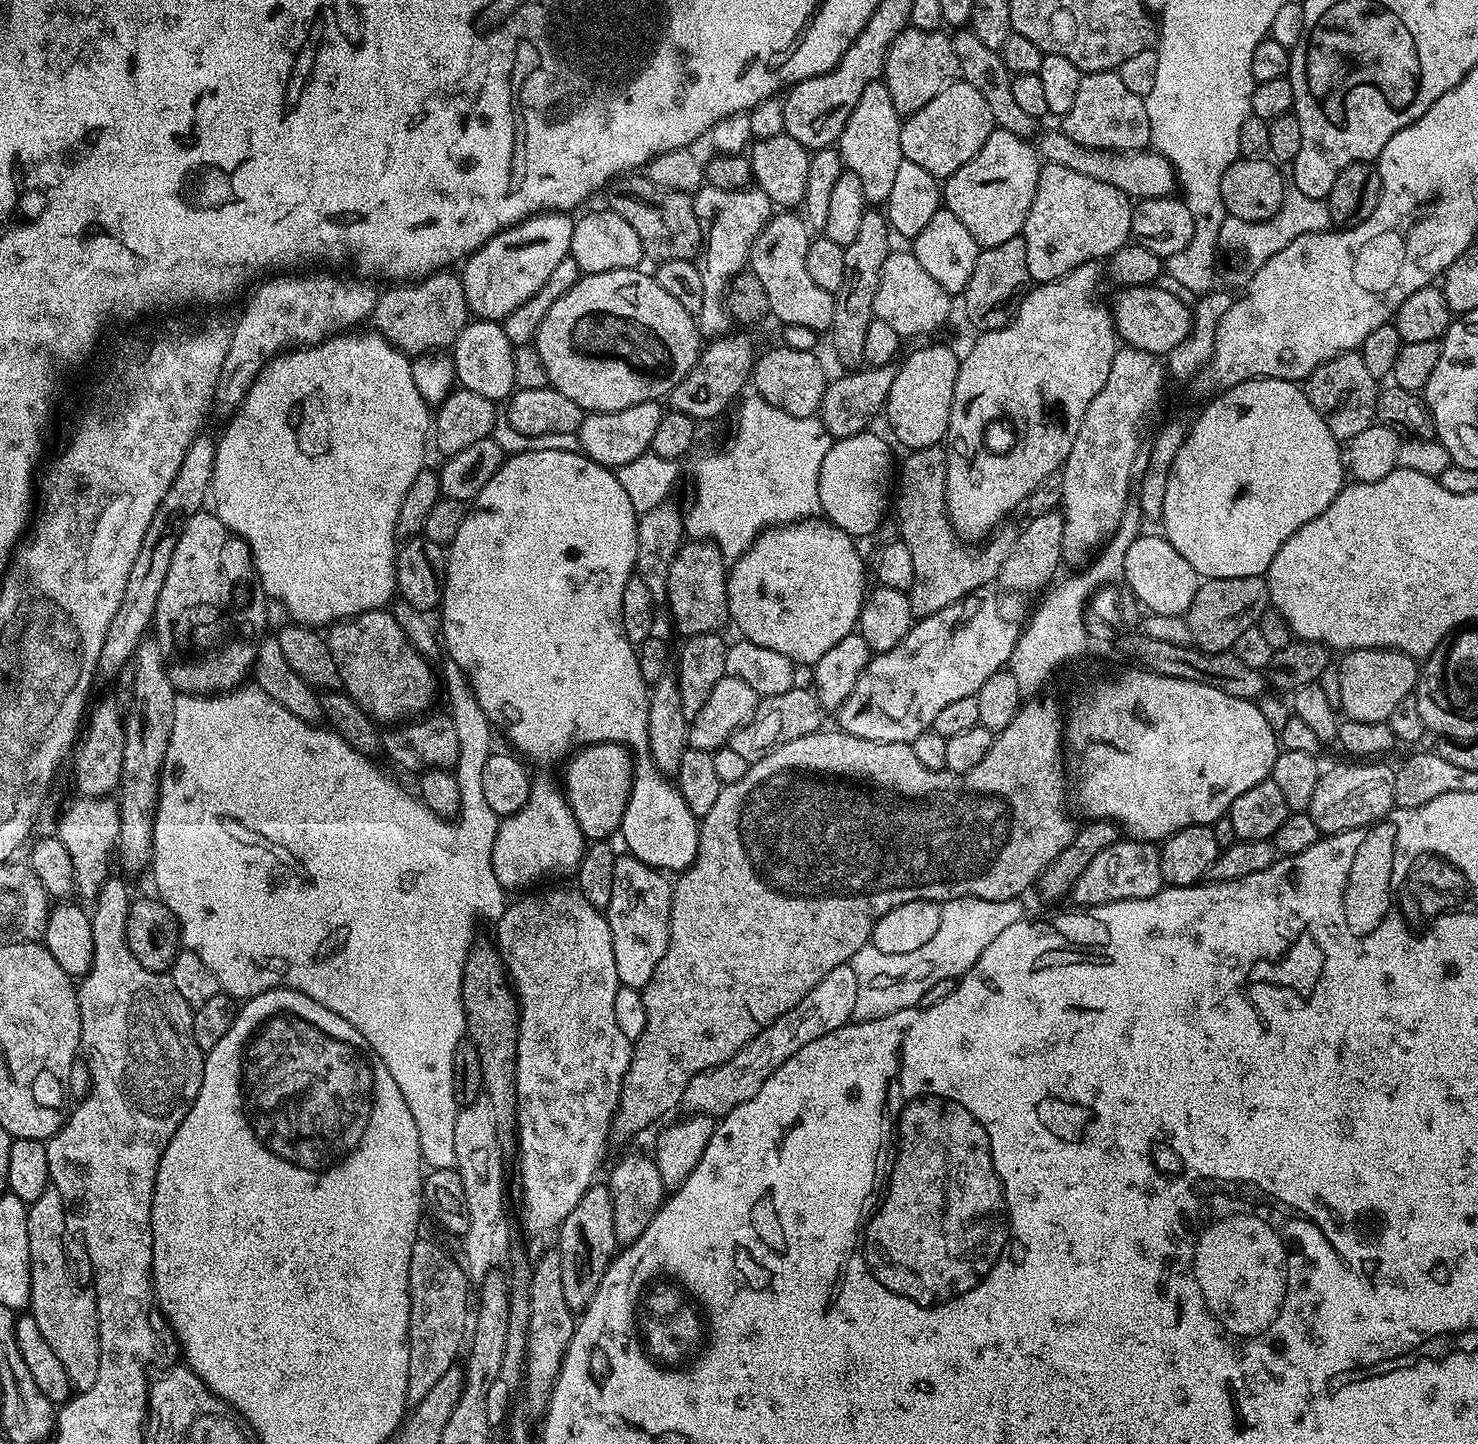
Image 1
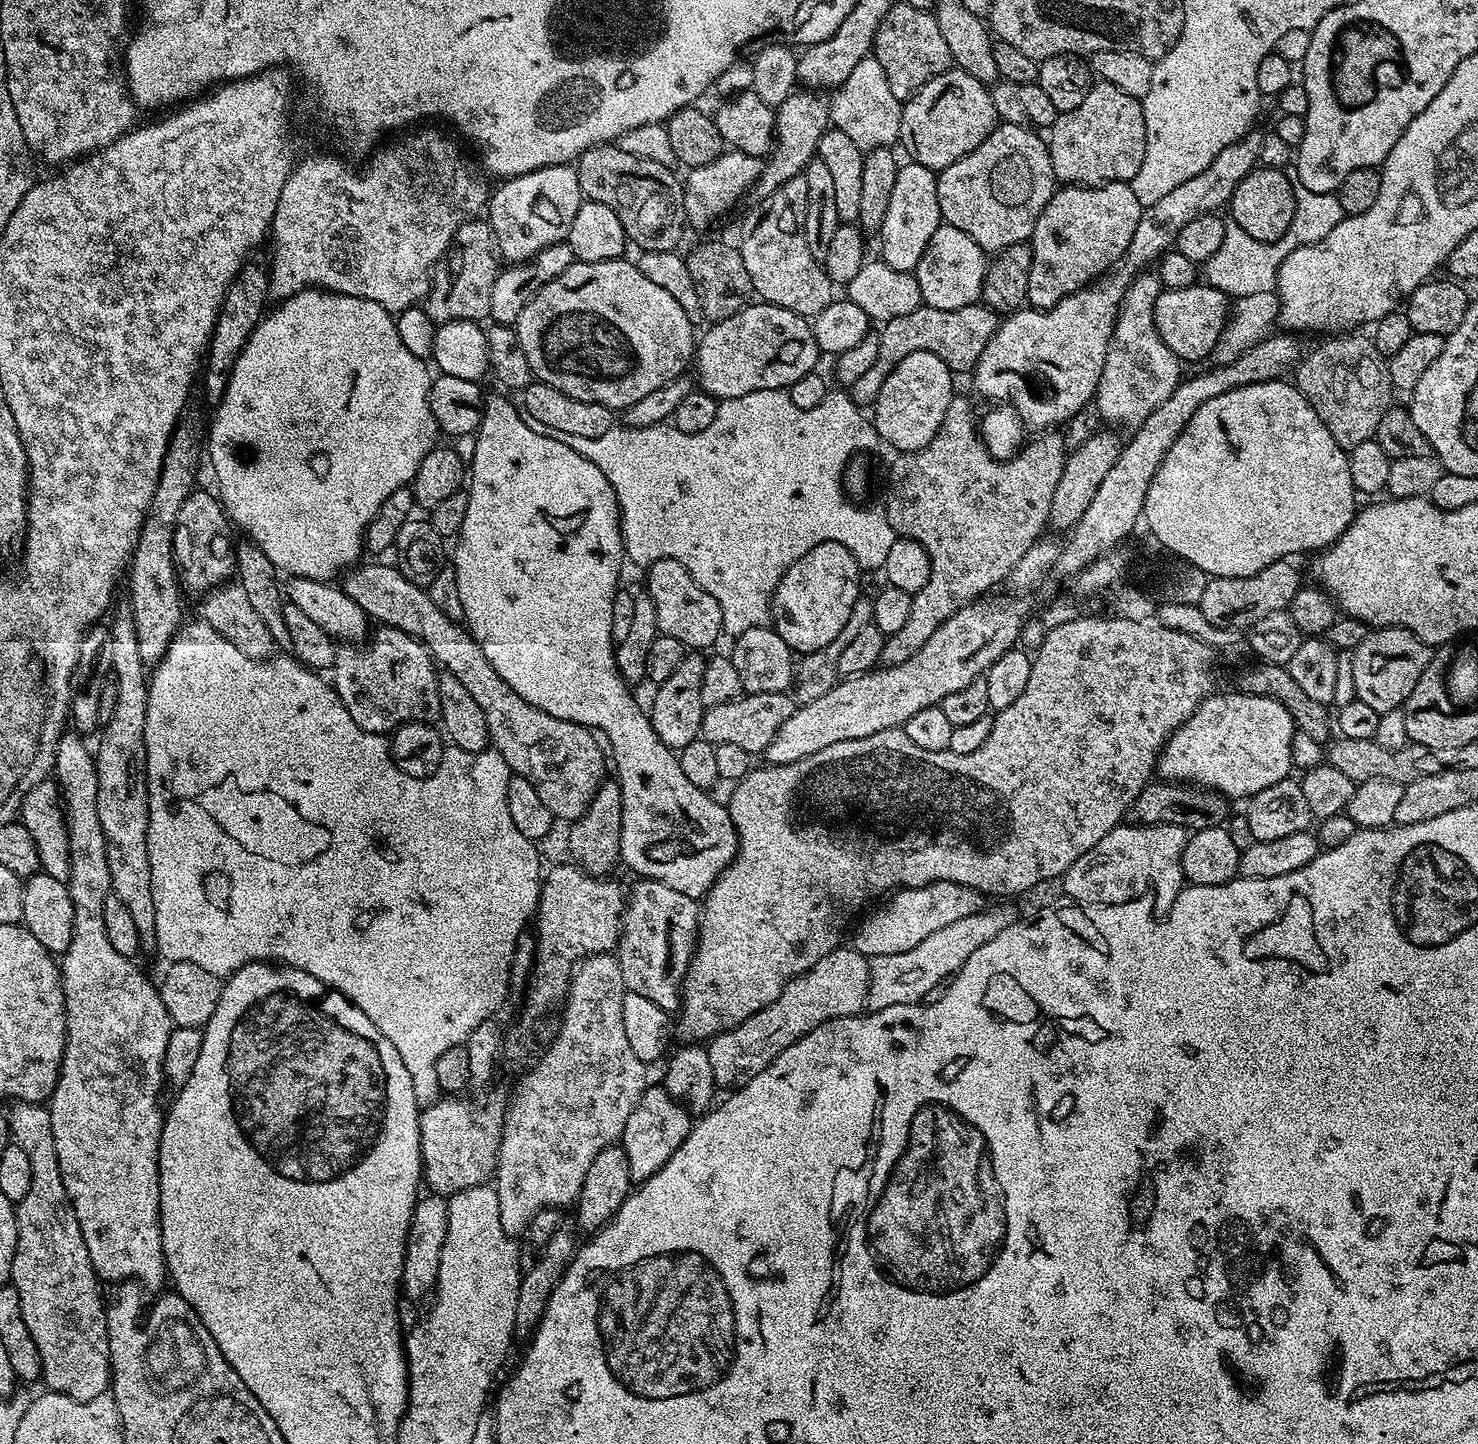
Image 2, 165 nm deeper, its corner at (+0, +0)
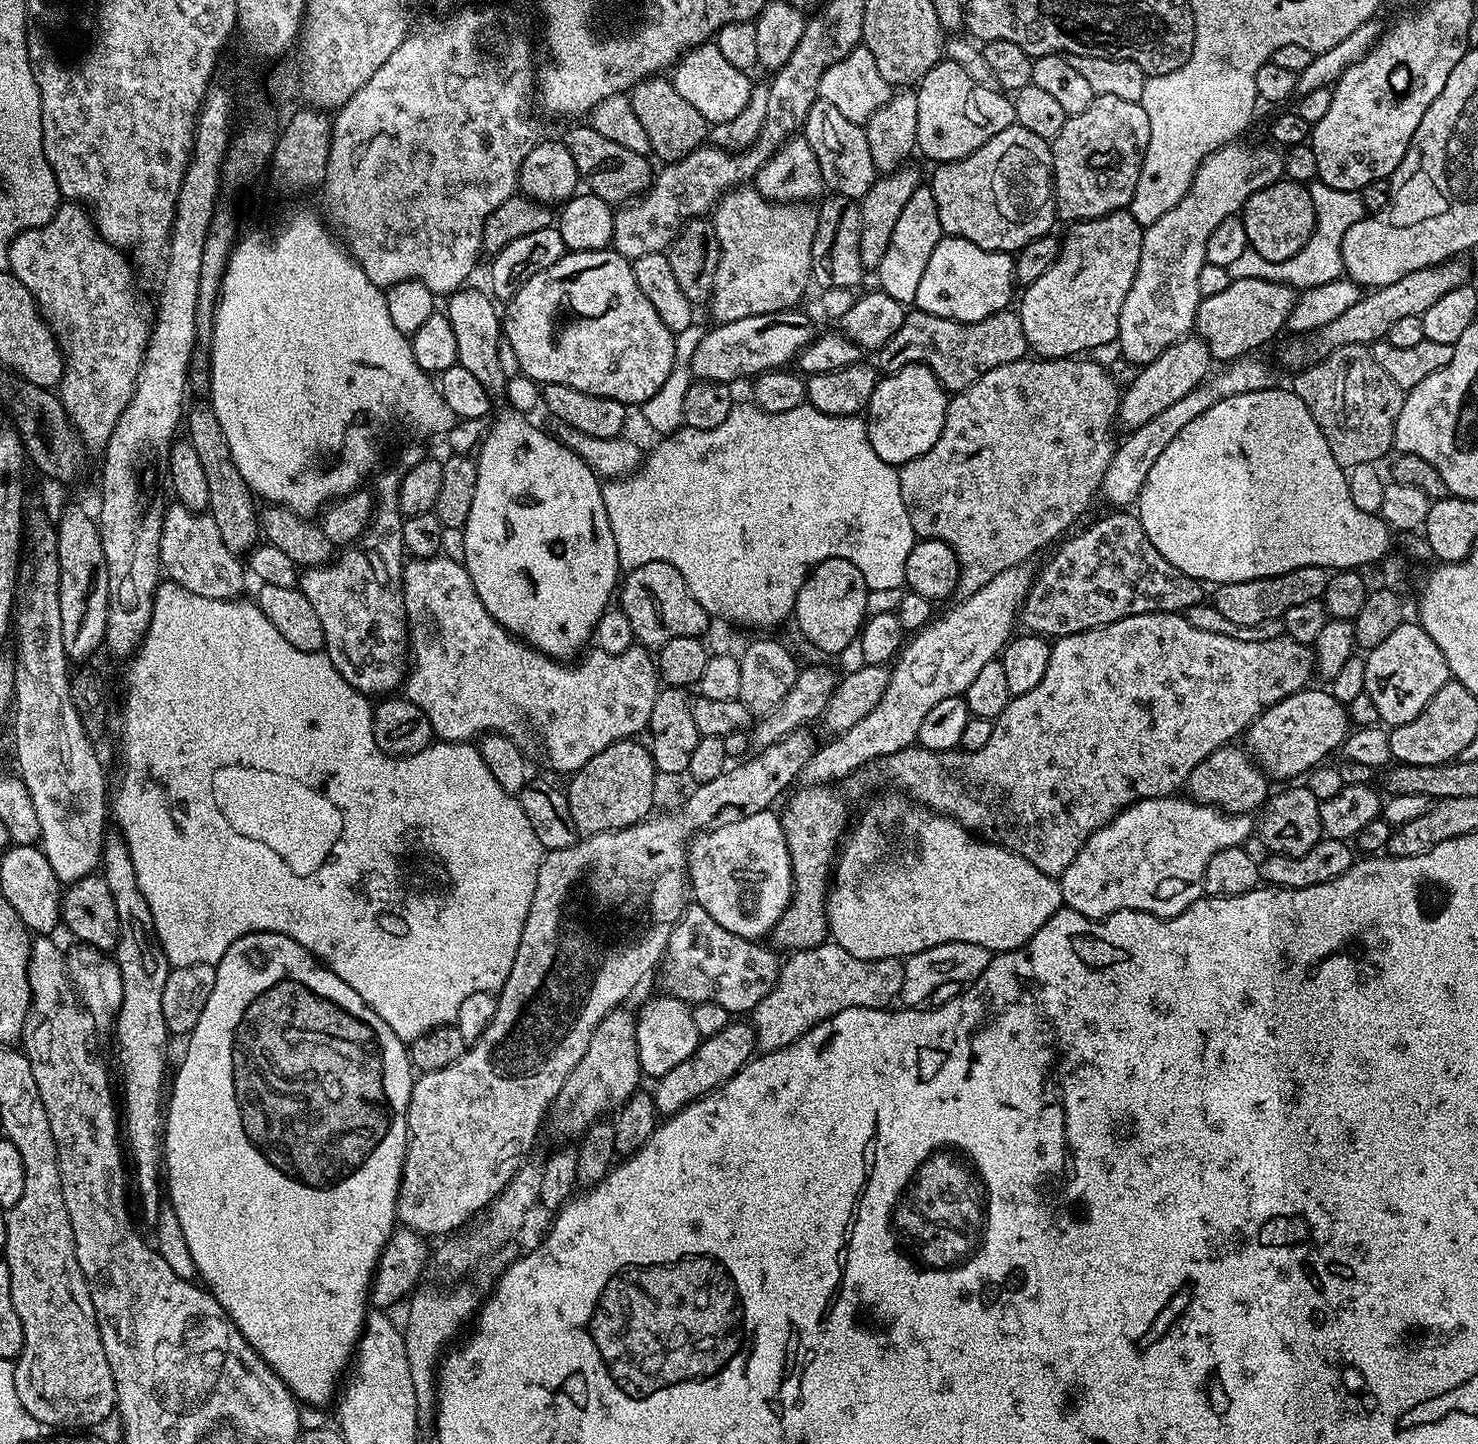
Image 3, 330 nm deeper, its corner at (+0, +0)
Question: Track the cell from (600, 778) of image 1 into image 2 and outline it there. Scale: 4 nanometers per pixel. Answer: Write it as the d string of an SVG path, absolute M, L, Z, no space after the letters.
M391 563L363 564L353 566L343 573L342 587L347 596L354 598L354 602L358 602L358 606L362 606L364 613L373 621L380 620L376 622L415 636L432 653L433 661L443 671L458 678L462 685L466 686L467 693L474 698L475 702L478 702L478 707L482 710L483 717L486 718L491 747L498 754L502 754L502 758L506 758L513 773L529 780L534 790L538 790L538 798L542 798L546 810L550 810L550 814L557 821L577 820L590 806L594 794L606 779L606 773L604 773L606 752L601 741L581 724L554 718L554 714L546 714L530 706L530 702L526 702L524 698L518 698L518 694L514 694L514 690L510 690L510 686L506 686L502 678L498 678L498 670L490 666L490 660L486 658L486 654L482 654L482 650L476 644L476 639L470 635L467 627L463 623L456 623L446 618L446 614L428 597L427 591L418 587L414 582L410 582L410 578L406 578Z

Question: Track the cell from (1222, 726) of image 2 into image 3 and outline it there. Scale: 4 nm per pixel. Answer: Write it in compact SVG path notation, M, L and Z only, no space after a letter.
M1305 686L1298 692L1292 692L1286 698L1282 698L1282 702L1278 702L1274 706L1270 706L1264 711L1258 719L1253 720L1250 725L1250 731L1247 733L1248 740L1254 747L1260 751L1258 755L1258 763L1265 773L1273 781L1288 780L1284 782L1292 782L1295 776L1303 777L1312 771L1317 765L1325 763L1329 759L1327 757L1331 752L1335 753L1343 744L1350 731L1350 721L1348 718L1348 709L1343 704L1339 704L1332 697L1331 691L1320 688L1312 688L1313 686Z

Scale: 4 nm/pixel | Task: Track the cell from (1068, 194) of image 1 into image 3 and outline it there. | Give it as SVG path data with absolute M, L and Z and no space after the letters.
M1121 210L1093 220L1081 220L1069 228L1072 229L1060 240L1058 258L1050 270L1038 278L1038 282L1023 289L1024 297L1018 307L1029 349L1034 350L1040 358L1072 358L1087 353L1084 352L1087 348L1100 348L1103 344L1113 343L1118 334L1122 302L1126 302L1126 294L1130 294L1130 286L1142 258L1144 228L1135 220L1131 211Z

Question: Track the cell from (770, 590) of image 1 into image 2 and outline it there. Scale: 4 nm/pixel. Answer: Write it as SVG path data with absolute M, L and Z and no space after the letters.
M822 542L822 546L814 546L814 550L810 550L810 554L802 554L802 558L798 558L798 562L794 562L794 566L790 566L790 570L786 570L778 582L772 594L771 627L775 628L782 642L792 648L793 653L807 654L822 650L822 646L827 646L842 631L842 626L846 626L850 610L854 610L854 602L862 594L860 575L860 563L854 554L850 554L850 550L846 550L846 546L838 542Z

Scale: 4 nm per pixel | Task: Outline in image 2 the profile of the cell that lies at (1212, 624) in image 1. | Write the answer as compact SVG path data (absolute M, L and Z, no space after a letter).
M1279 560L1258 570L1258 574L1211 577L1199 602L1202 614L1206 614L1207 620L1214 622L1214 626L1247 630L1254 622L1258 622L1258 618L1285 611L1294 594L1298 594L1302 587L1300 572L1292 564L1295 563Z

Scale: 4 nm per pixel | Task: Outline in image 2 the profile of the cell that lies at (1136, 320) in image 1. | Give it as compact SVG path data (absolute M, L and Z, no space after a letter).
M1197 282L1182 290L1164 290L1154 302L1154 322L1162 342L1181 362L1208 360L1214 346L1228 325L1230 300L1206 282Z

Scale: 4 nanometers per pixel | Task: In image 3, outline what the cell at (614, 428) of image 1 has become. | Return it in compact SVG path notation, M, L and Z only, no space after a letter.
M800 311L758 314L750 318L738 318L738 322L716 324L712 329L709 327L692 355L690 367L693 377L731 385L732 380L740 380L743 376L755 378L762 372L791 365L788 363L791 360L793 363L801 350L818 335L815 322Z

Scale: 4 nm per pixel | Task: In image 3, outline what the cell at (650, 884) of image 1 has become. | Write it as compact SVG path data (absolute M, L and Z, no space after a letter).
M689 903L668 939L662 960L663 991L685 1000L690 1006L718 1002L718 1006L726 1006L730 1014L751 1013L780 980L781 957L776 957L777 953L765 944L722 930L722 926L718 926L718 922L714 922L700 904Z

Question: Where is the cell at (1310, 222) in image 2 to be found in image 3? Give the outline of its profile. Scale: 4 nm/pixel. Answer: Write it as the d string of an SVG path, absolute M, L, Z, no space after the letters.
M1317 179L1307 185L1307 190L1314 202L1316 228L1312 232L1312 237L1306 242L1306 246L1302 246L1302 250L1298 250L1294 258L1283 260L1281 264L1270 262L1262 258L1262 254L1251 250L1243 252L1235 262L1230 262L1228 267L1228 273L1232 275L1233 280L1262 278L1273 280L1276 284L1290 284L1297 290L1303 290L1331 280L1339 280L1345 275L1342 262L1342 238L1346 238L1346 230L1350 230L1354 222L1363 220L1366 215L1360 193L1334 190Z

